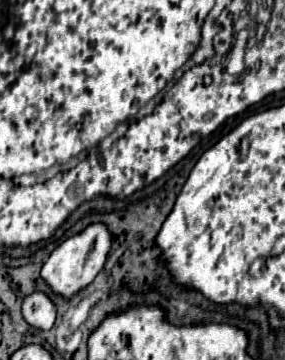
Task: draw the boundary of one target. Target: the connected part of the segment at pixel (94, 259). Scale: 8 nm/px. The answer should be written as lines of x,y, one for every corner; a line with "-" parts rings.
95,222
89,224
83,232
63,240
45,260
41,276
43,280
53,288
53,292
71,298
73,294
77,294
83,286
91,284
93,278
101,272
101,268
107,262
107,254
111,250
111,232
103,222

